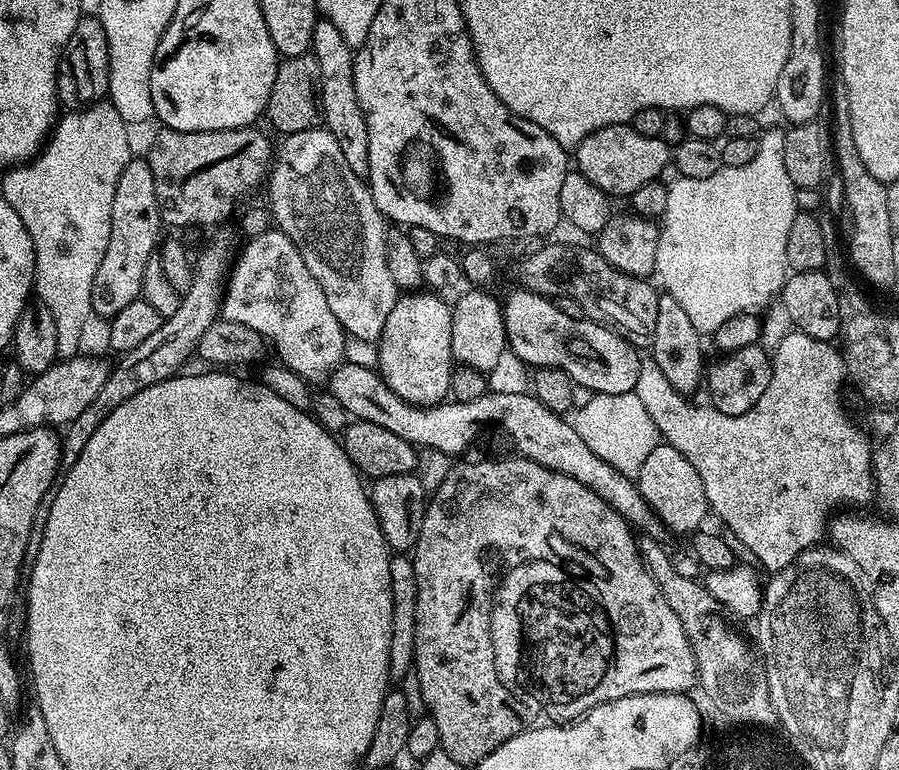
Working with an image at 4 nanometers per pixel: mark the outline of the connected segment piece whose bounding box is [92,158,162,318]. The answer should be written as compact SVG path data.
M134 158L126 170L122 170L122 178L118 178L118 186L114 190L114 210L110 210L110 243L98 266L98 274L94 274L92 311L97 317L111 318L118 314L118 310L130 306L130 302L141 299L142 274L146 270L146 262L150 262L157 251L160 228L162 221L158 194L154 194L154 174L150 174L147 159Z

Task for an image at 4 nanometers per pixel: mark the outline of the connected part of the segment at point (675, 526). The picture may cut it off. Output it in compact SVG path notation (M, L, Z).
M660 442L642 463L638 473L638 487L642 498L651 506L669 533L688 532L692 534L701 527L704 515L709 515L706 486L702 486L702 478L698 478L698 470L686 462L686 458L674 446Z

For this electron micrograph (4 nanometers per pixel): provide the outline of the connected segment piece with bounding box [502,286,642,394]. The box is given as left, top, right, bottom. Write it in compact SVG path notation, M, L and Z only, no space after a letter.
M526 287L514 288L502 300L504 338L507 347L524 365L533 369L562 370L577 389L585 388L588 394L626 394L636 391L642 356L636 353L637 345L631 339L592 320L568 318L549 297Z

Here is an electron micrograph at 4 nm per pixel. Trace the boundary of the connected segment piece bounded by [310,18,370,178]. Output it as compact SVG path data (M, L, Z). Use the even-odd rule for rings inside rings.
M320 18L314 26L310 52L316 57L320 71L320 111L323 127L327 128L330 134L334 134L334 142L338 142L342 149L346 166L350 166L356 176L367 177L370 166L370 134L366 130L364 115L354 94L354 50L346 46L346 38L342 38L342 34L332 22Z

